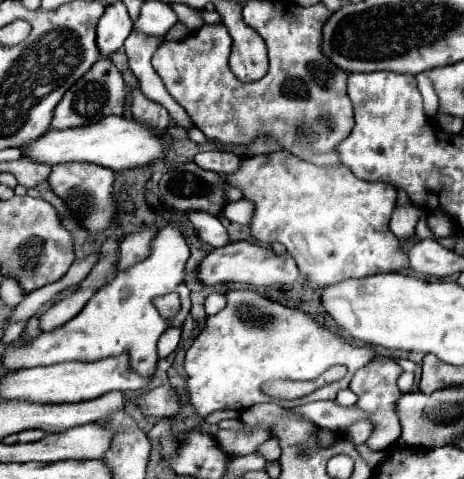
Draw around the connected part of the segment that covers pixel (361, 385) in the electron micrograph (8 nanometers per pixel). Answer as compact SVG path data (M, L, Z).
M394 357L376 359L370 365L362 367L354 375L354 393L358 395L356 407L360 411L368 413L368 421L374 427L374 431L370 435L370 443L368 443L368 447L372 451L384 451L384 449L392 447L398 441L398 437L400 437L400 421L398 421L398 415L396 415L396 401L402 395L402 391L396 385L396 379L400 375L402 375L402 367L396 363Z

